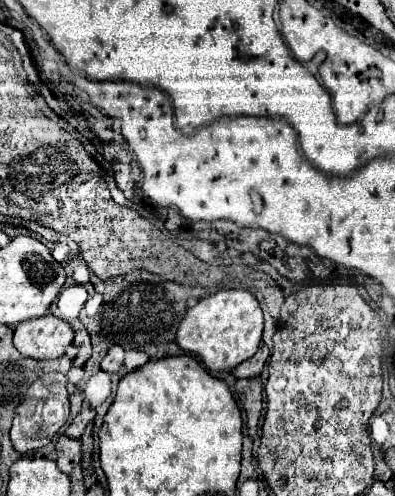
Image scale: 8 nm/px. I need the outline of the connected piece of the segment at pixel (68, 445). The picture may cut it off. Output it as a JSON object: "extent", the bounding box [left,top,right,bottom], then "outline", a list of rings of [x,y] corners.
{"extent":[55,435,81,475],"outline":[[[61,435],[57,439],[55,451],[57,451],[59,471],[63,471],[65,475],[69,475],[71,469],[81,463],[81,443],[79,443],[79,439],[71,439],[67,435]]]}

